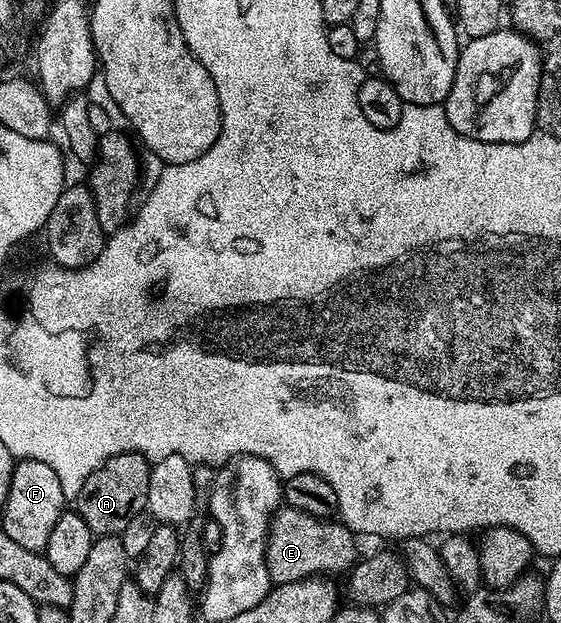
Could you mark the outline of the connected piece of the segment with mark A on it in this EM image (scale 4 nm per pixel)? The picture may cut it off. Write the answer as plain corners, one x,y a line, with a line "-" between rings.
118,454
101,464
81,484
81,492
73,500
73,510
89,524
92,535
119,536
123,529
147,509
149,476
152,463
142,454

